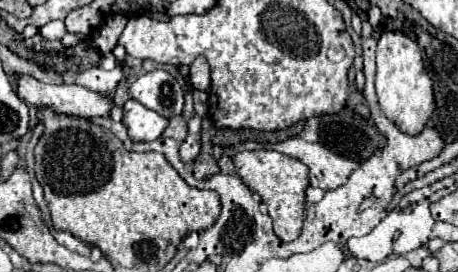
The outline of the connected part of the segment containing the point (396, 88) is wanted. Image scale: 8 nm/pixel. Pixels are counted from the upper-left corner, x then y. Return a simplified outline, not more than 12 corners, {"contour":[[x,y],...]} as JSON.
{"contour":[[382,33],[376,95],[402,133],[434,113],[432,79],[418,43]]}

